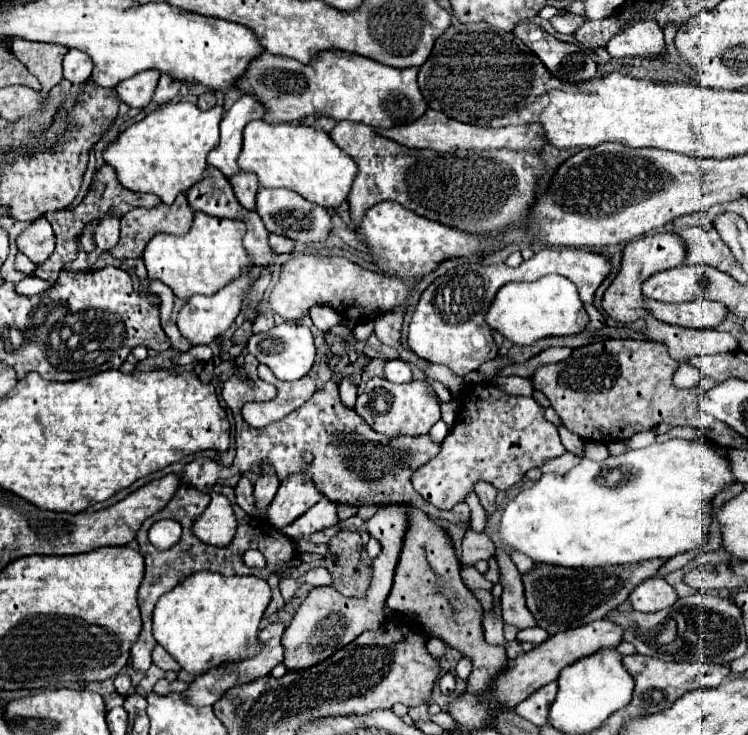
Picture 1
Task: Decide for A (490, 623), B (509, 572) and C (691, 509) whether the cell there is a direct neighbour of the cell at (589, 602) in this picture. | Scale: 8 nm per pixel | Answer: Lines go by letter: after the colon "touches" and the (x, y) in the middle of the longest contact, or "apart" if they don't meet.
A: apart
B: touches (525, 602)
C: touches (600, 565)

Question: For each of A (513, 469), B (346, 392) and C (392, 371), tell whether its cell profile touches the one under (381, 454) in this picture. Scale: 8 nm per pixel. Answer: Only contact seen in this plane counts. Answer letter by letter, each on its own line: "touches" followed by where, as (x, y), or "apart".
A: touches (421, 495)
B: touches (341, 399)
C: apart

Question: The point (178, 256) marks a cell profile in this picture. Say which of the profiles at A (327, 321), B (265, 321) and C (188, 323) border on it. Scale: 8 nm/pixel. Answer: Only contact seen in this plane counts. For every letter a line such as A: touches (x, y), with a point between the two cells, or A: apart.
A: apart
B: apart
C: touches (219, 289)

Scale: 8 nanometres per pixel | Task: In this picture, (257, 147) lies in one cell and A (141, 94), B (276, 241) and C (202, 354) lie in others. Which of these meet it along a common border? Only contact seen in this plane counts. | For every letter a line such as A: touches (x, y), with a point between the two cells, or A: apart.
A: apart
B: apart
C: apart

